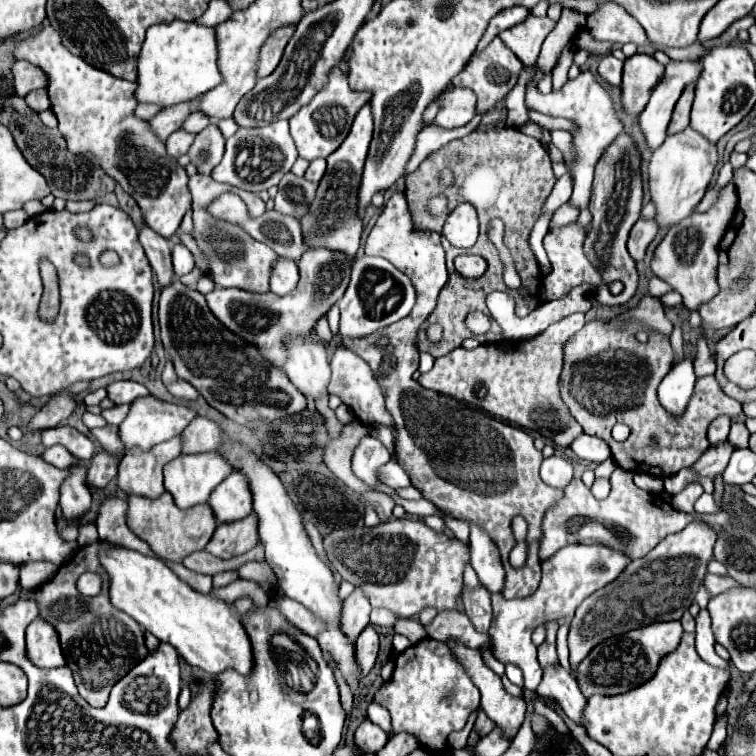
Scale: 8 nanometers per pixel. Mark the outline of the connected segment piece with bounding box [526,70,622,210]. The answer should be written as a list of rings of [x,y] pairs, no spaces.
[[[584,70],[584,72],[580,72],[578,78],[568,80],[562,86],[562,90],[550,92],[546,96],[542,96],[536,86],[528,84],[526,86],[526,108],[534,108],[542,114],[560,116],[560,118],[568,118],[568,120],[576,122],[576,132],[572,134],[572,146],[574,146],[576,154],[574,154],[574,164],[570,170],[574,190],[572,190],[568,204],[576,206],[578,210],[584,210],[590,200],[594,166],[600,160],[600,156],[604,154],[604,150],[612,144],[612,140],[616,140],[616,136],[622,134],[622,122],[618,120],[618,116],[614,112],[614,104],[612,104],[612,98],[608,96],[608,90],[594,78],[592,72]]]

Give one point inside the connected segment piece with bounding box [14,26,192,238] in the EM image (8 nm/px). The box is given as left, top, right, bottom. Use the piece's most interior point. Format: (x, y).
(94, 109)

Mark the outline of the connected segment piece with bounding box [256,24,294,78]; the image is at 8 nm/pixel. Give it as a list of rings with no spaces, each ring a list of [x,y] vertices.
[[[288,24],[284,28],[278,28],[276,32],[272,32],[272,36],[268,36],[268,40],[264,42],[264,48],[260,48],[260,60],[258,60],[258,70],[256,76],[264,78],[268,74],[274,72],[274,68],[278,66],[284,46],[288,44],[288,40],[294,34],[294,26]]]

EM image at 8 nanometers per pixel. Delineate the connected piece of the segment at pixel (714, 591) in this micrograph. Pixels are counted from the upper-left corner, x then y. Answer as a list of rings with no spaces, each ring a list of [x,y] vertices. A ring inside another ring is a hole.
[[[706,574],[704,584],[706,584],[706,588],[710,590],[712,596],[718,596],[718,594],[722,594],[722,592],[738,586],[738,582],[732,580],[730,576],[716,576],[716,574]]]

